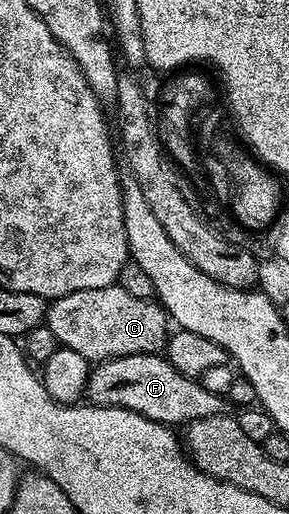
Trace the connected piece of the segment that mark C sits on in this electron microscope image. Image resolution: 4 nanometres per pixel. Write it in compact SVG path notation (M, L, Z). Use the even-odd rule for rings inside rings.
M121 286L105 289L81 289L54 300L47 308L45 325L58 337L60 344L77 349L98 365L107 359L126 355L153 355L162 352L169 338L169 316L162 303L154 298L142 299Z

